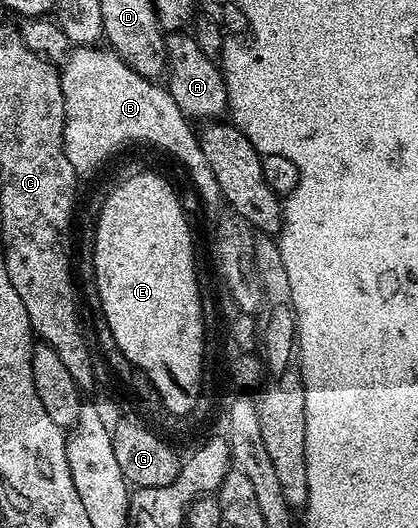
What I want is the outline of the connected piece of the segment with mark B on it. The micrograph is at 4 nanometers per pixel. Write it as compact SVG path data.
M93 45L72 48L61 62L59 78L65 95L65 159L73 163L76 175L83 178L97 172L118 149L140 141L176 157L187 168L200 199L209 208L221 205L221 187L217 187L217 179L213 179L209 163L205 163L196 130L162 84L137 75L110 47Z

